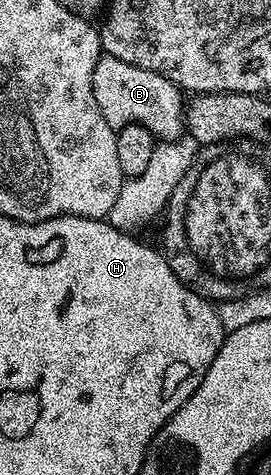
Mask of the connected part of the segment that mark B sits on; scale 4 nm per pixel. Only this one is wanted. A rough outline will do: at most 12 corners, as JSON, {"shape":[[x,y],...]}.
{"shape":[[104,53],[93,96],[116,128],[159,140],[185,130],[185,94],[165,76]]}

